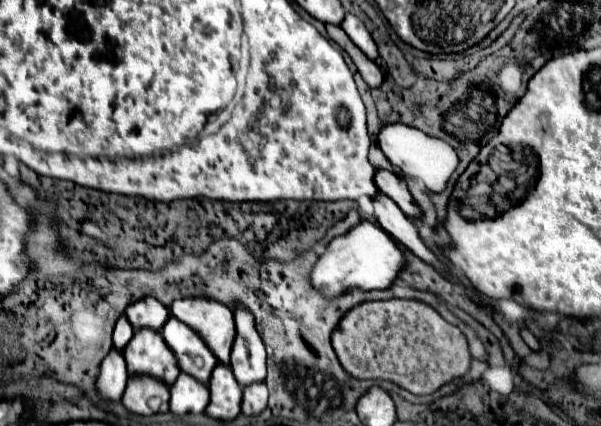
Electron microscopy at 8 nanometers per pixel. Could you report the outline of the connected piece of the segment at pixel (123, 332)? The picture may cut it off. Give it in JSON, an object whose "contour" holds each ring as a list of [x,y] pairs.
{"contour":[[[121,314],[121,318],[119,318],[117,324],[115,324],[115,332],[113,332],[113,346],[119,348],[119,350],[123,350],[123,348],[127,346],[127,342],[131,340],[133,332],[135,332],[135,330],[133,330],[133,326],[129,324],[127,316]]]}

